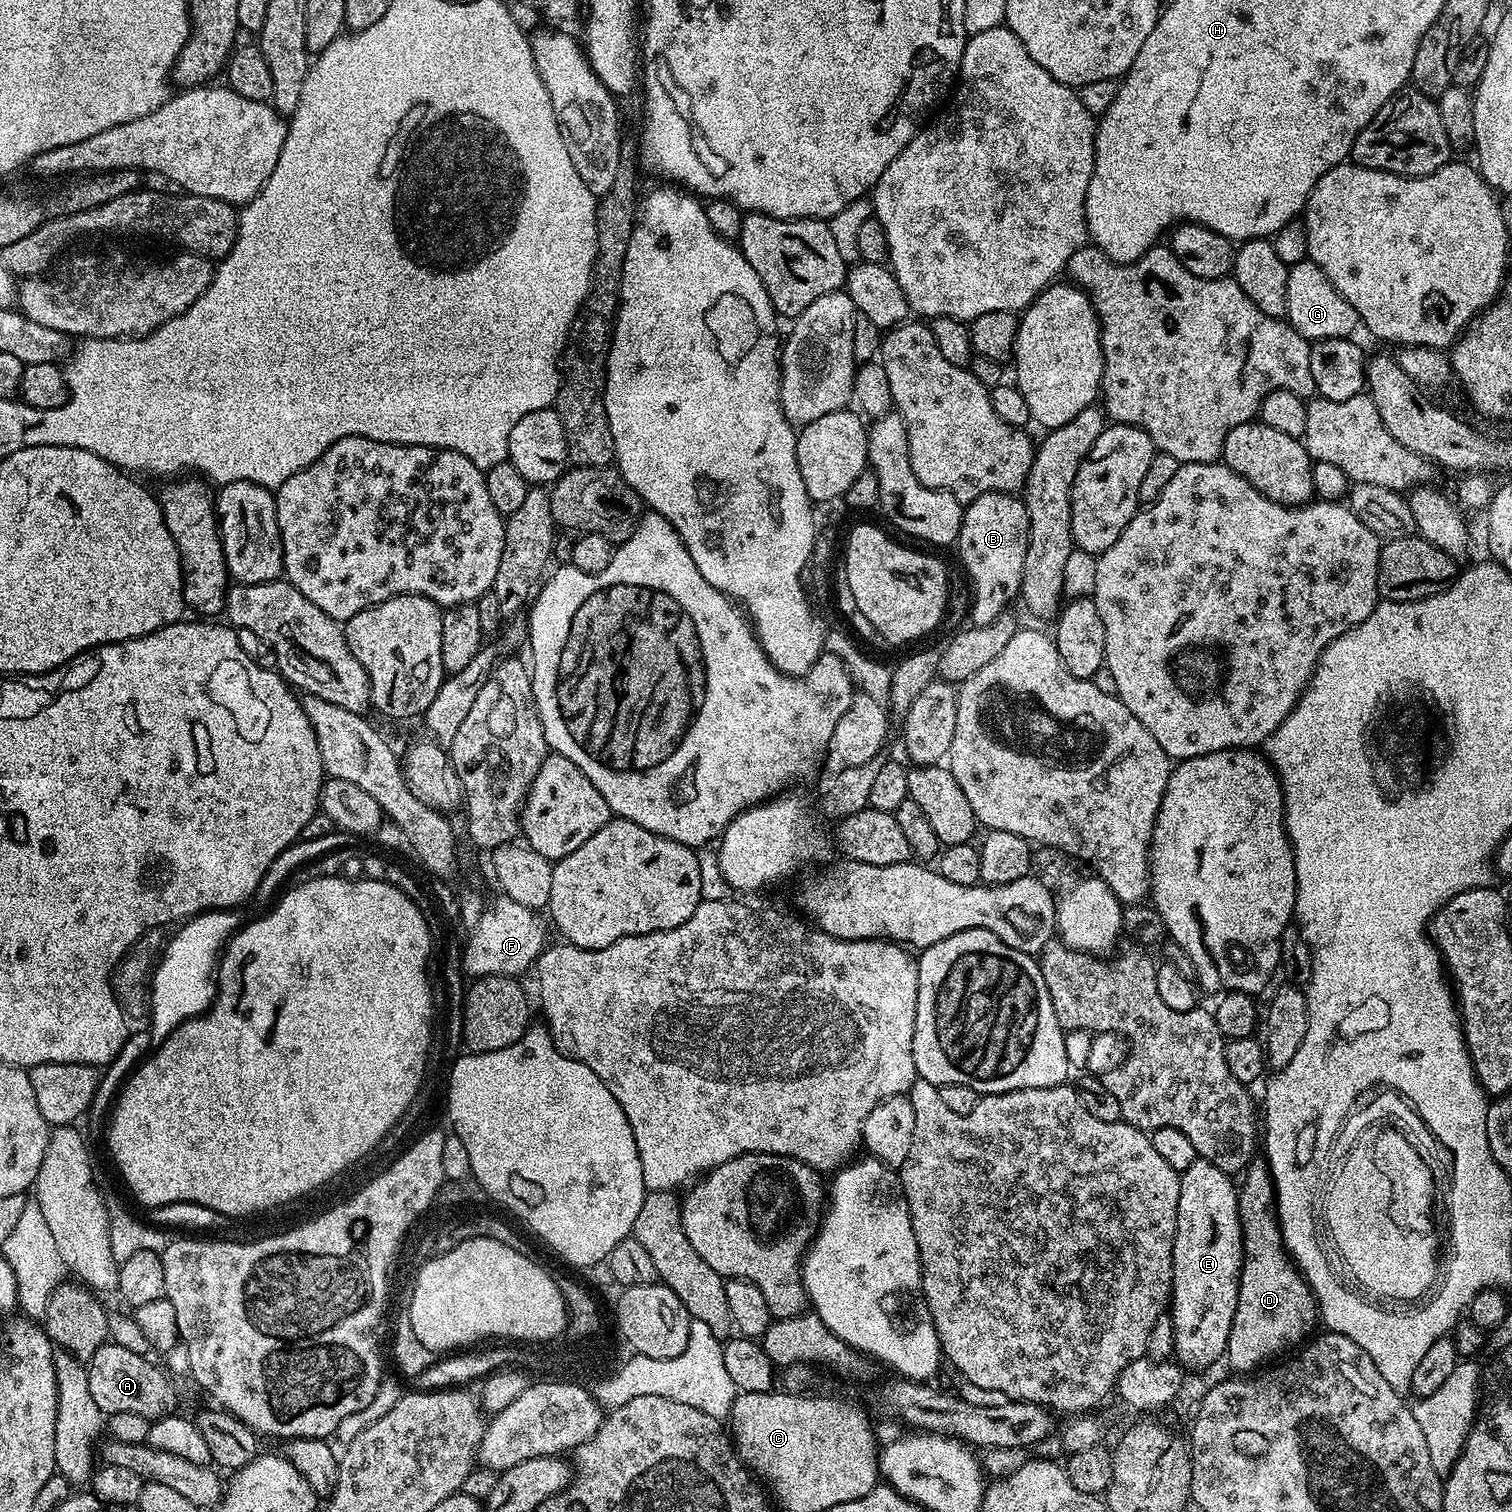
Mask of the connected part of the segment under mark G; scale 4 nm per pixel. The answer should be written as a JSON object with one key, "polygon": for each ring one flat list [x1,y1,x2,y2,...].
{"polygon":[[1309,259,1289,267,1284,316,1288,325,1309,342,1351,337,1352,331,1360,324,1360,316,1354,306,1350,306,1350,302,1346,302,1346,298,1342,298,1342,294,1334,290,1330,278,1326,278,1320,267]]}

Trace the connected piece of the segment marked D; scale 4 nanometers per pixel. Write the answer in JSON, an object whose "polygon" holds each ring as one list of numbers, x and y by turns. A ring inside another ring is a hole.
{"polygon":[[1260,1158,1253,1159,1242,1179,1244,1185,1239,1185,1238,1195,1244,1265,1240,1268,1238,1306,1234,1310,1226,1353,1226,1361,1236,1374,1251,1373,1276,1358,1271,1356,1278,1355,1283,1348,1296,1343,1299,1345,1309,1335,1307,1332,1318,1324,1316,1296,1312,1287,1304,1281,1300,1269,1293,1264,1292,1257,1284,1248,1280,1221,1276,1218,1276,1187,1272,1185,1267,1163]]}

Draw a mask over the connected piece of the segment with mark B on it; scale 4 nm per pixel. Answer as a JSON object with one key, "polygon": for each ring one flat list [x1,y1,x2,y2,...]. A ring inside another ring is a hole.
{"polygon":[[1006,492,982,494,982,498,974,498,964,508,964,520,960,523,960,560,972,579,972,620,975,626,986,626,994,622,1009,607,1008,603,1019,597,1022,586,1022,570,1026,566,1026,546,1030,534,1030,518,1019,495]]}

